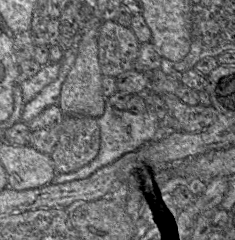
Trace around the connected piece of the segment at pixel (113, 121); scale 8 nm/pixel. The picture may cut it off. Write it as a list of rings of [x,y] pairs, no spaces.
[[[106,99],[105,111],[103,115],[97,118],[97,122],[100,127],[100,148],[97,156],[89,164],[77,171],[65,174],[55,174],[51,183],[61,184],[85,179],[96,170],[117,161],[123,155],[135,151],[145,143],[152,141],[160,131],[160,120],[153,108],[149,105],[146,112],[135,114],[129,110],[119,110],[113,107]]]

